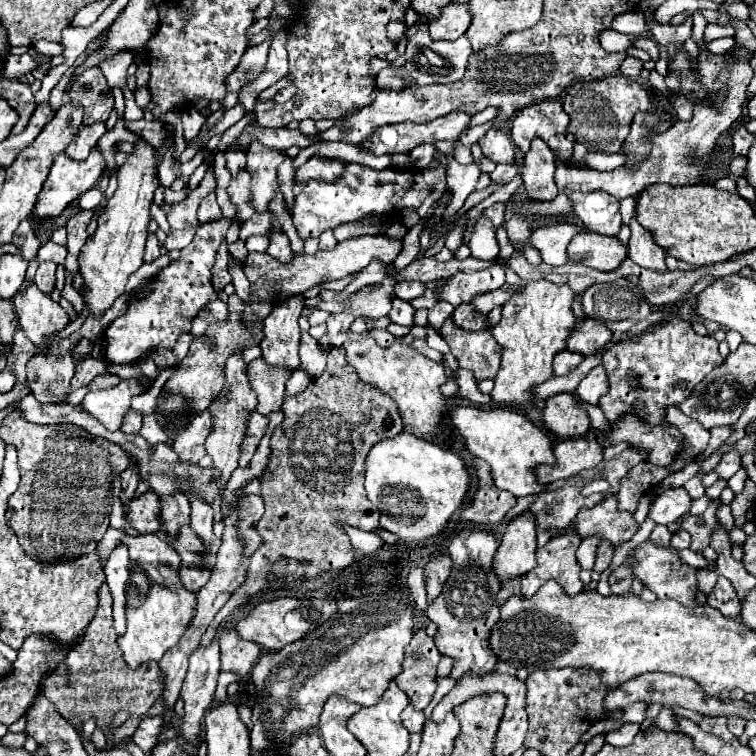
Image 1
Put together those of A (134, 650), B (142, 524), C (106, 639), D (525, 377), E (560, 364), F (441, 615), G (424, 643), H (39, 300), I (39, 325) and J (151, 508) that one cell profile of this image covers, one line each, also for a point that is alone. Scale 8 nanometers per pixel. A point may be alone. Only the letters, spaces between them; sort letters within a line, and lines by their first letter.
A
B J
C
D
E
F
G
H I

